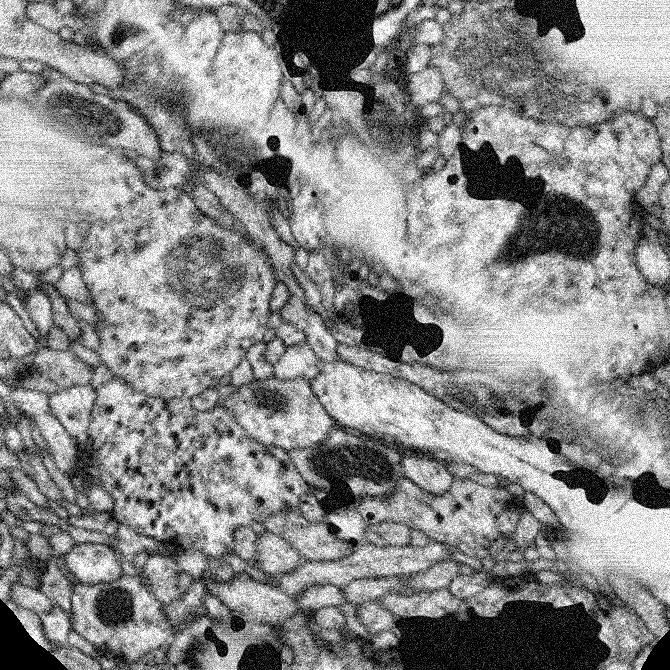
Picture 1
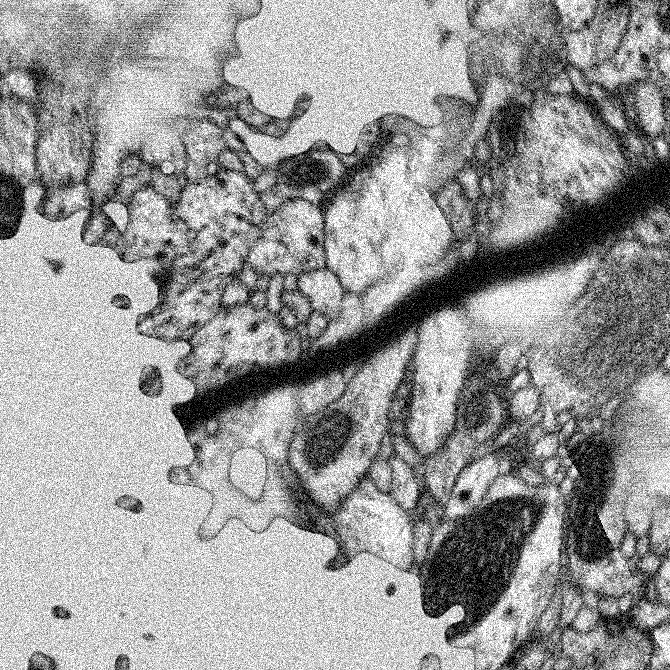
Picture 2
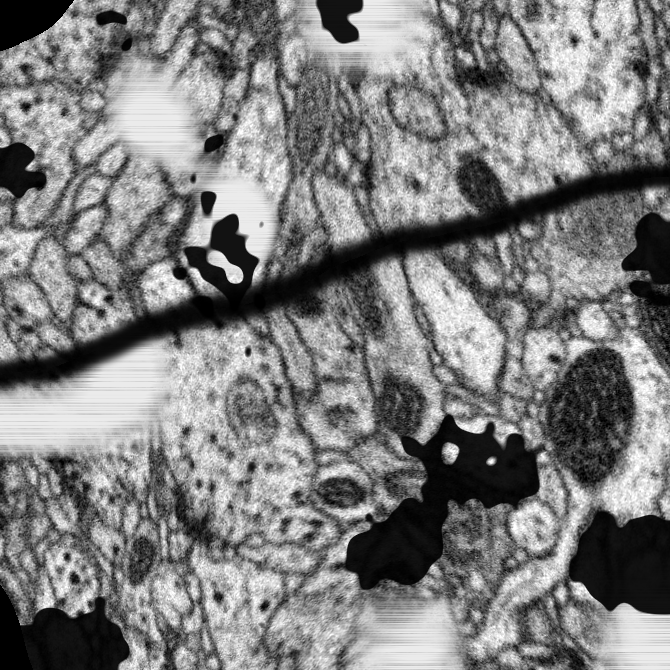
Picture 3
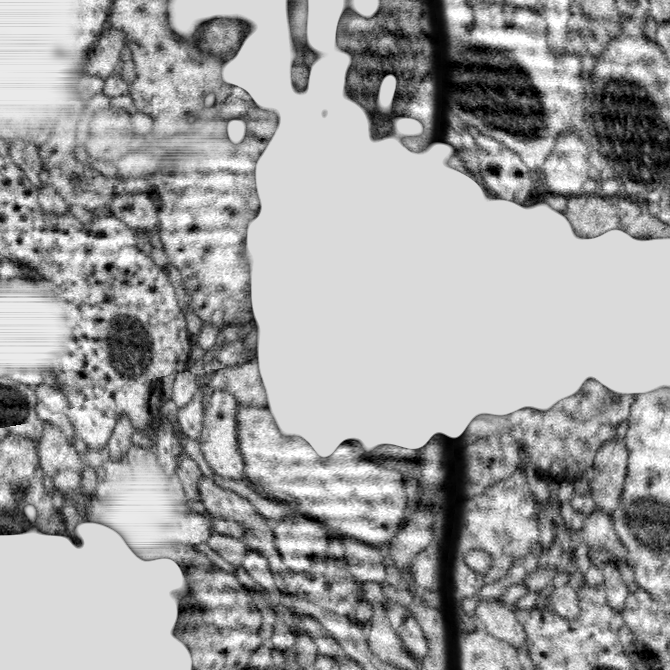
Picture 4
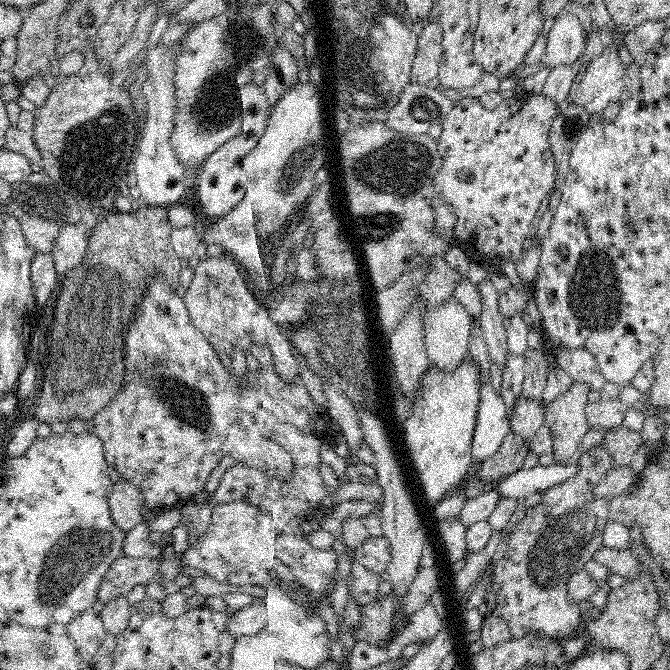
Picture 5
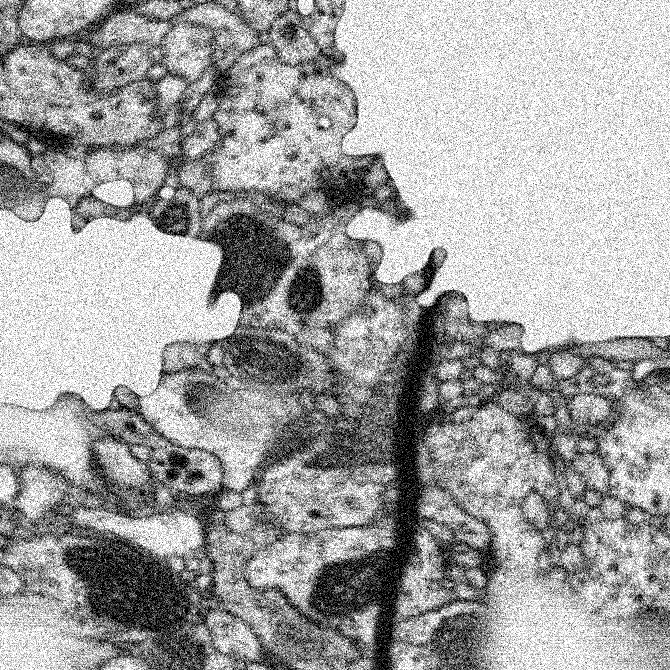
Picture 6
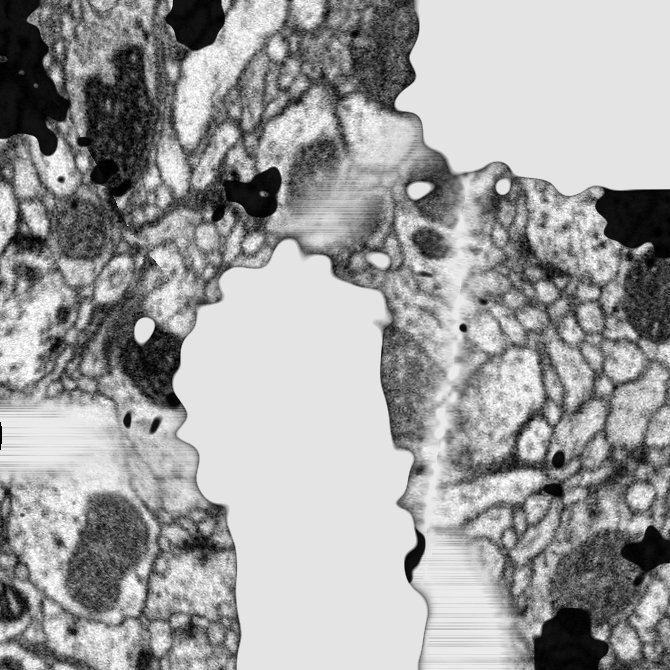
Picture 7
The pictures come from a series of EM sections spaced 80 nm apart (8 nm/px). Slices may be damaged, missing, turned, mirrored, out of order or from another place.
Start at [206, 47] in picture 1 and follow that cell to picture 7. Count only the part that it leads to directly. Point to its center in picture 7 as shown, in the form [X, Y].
[309, 3]

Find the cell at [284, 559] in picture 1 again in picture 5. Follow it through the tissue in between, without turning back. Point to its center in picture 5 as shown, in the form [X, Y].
[607, 415]

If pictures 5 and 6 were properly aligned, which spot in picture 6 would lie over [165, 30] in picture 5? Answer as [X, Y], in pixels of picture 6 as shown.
[18, 501]

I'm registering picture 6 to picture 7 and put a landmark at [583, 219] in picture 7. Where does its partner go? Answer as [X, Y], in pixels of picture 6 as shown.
[332, 106]

